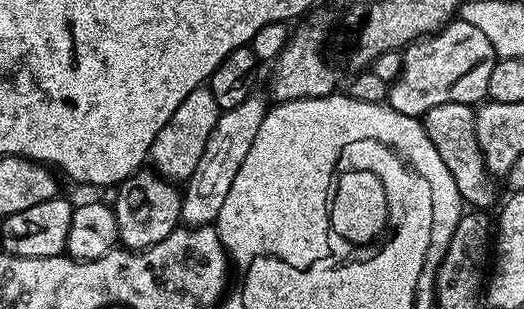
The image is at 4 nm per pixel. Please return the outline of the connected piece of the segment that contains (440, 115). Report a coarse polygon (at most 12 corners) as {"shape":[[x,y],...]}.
{"shape":[[439,103],[420,120],[463,202],[497,199],[475,106]]}

